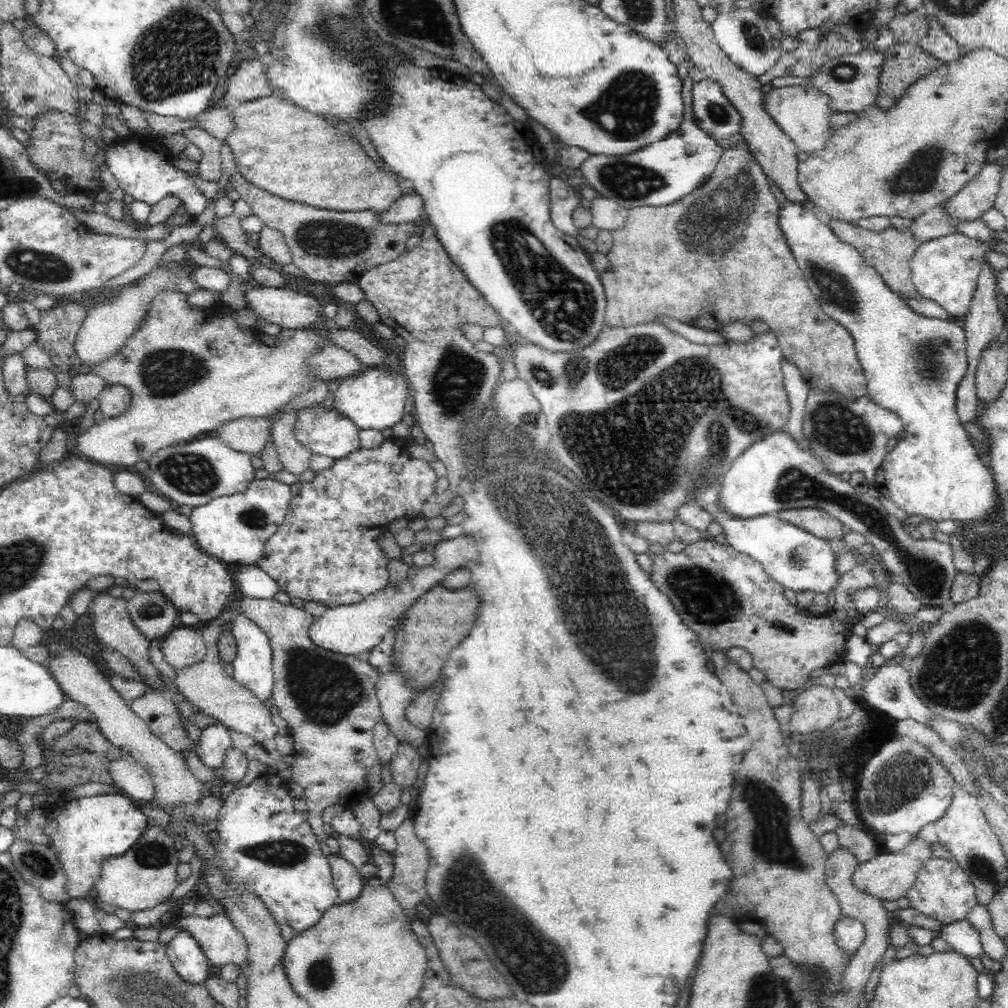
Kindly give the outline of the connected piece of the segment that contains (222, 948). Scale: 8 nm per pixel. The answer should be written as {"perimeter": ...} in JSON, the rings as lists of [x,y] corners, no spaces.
{"perimeter":[[[194,914],[182,917],[176,924],[178,930],[187,930],[198,941],[206,958],[214,966],[240,965],[246,962],[246,938],[221,914],[200,918]]]}

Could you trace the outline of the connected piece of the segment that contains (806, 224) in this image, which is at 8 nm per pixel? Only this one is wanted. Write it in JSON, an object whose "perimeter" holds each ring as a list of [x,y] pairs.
{"perimeter":[[[798,203],[780,207],[778,225],[790,247],[809,289],[822,310],[844,326],[855,342],[857,357],[867,380],[867,394],[880,407],[895,412],[903,422],[905,434],[878,467],[873,492],[890,498],[906,514],[944,520],[982,520],[996,510],[998,497],[992,472],[982,466],[956,412],[956,386],[966,372],[965,330],[946,319],[926,318],[914,312],[890,290],[874,267],[849,244],[838,240],[834,231],[820,223],[816,213]]]}

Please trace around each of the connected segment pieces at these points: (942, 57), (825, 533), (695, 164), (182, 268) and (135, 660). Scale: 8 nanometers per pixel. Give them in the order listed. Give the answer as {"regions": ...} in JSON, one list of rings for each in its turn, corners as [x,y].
{"regions":[[[[929,19],[929,25],[931,27],[929,28],[928,34],[918,40],[918,46],[921,47],[921,50],[929,52],[930,55],[934,55],[941,64],[954,62],[954,60],[958,59],[960,57],[958,43],[942,29],[942,25],[936,19]]],[[[818,508],[781,510],[778,517],[794,526],[806,530],[809,534],[816,535],[827,542],[843,538],[843,524],[825,510]]],[[[683,112],[682,122],[681,122],[679,128],[674,133],[671,133],[670,135],[666,136],[666,138],[662,138],[661,141],[654,142],[653,144],[650,144],[650,145],[642,146],[642,149],[634,150],[634,153],[630,153],[630,154],[624,154],[624,155],[622,155],[622,154],[614,154],[614,155],[590,154],[590,156],[588,156],[588,158],[586,158],[586,160],[584,160],[584,162],[582,162],[582,164],[580,164],[578,169],[580,169],[580,172],[582,173],[582,177],[584,177],[584,179],[585,179],[585,182],[589,185],[590,188],[592,188],[596,191],[596,193],[598,194],[599,197],[603,197],[608,200],[612,200],[613,202],[618,202],[618,204],[620,204],[620,206],[623,206],[624,208],[631,209],[631,208],[634,208],[635,206],[636,207],[637,206],[668,206],[670,204],[673,204],[674,202],[677,202],[678,200],[681,200],[682,198],[686,197],[688,194],[691,194],[692,192],[694,192],[694,190],[701,188],[704,184],[707,184],[708,179],[710,178],[710,176],[712,174],[712,171],[716,168],[716,165],[718,164],[719,158],[722,156],[722,153],[723,153],[723,149],[722,149],[722,147],[720,147],[720,145],[718,145],[717,141],[715,141],[712,137],[710,137],[710,135],[706,134],[705,131],[702,131],[700,128],[697,128],[697,124],[694,123],[693,120],[688,120],[688,118],[684,118],[684,112]]],[[[188,258],[176,263],[176,266],[172,266],[172,268],[155,267],[139,281],[121,289],[118,292],[118,298],[115,296],[106,298],[106,302],[88,306],[86,318],[82,321],[74,341],[74,351],[76,351],[76,357],[80,359],[80,364],[87,365],[90,368],[89,373],[92,373],[94,367],[118,354],[125,342],[138,330],[137,327],[142,324],[142,320],[148,316],[154,297],[162,290],[191,295],[197,288],[192,280],[192,274],[196,268],[196,263]]],[[[107,592],[97,595],[91,604],[92,617],[94,621],[94,630],[98,640],[105,646],[110,646],[118,651],[122,656],[128,659],[131,666],[134,666],[135,672],[141,676],[144,686],[150,691],[159,693],[169,689],[171,683],[162,679],[162,675],[153,665],[149,656],[152,639],[146,638],[131,621],[130,613],[127,610],[127,602],[124,598],[112,598]]]]}

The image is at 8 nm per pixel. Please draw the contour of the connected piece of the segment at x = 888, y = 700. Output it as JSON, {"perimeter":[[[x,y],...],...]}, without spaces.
{"perimeter":[[[886,661],[886,664],[876,670],[874,677],[861,683],[859,695],[863,697],[865,704],[869,704],[869,706],[878,713],[883,713],[887,718],[892,718],[892,720],[896,721],[910,719],[924,725],[924,727],[932,728],[932,731],[937,734],[930,722],[934,718],[938,718],[938,716],[933,714],[913,691],[908,664],[890,664],[889,661]]]}

